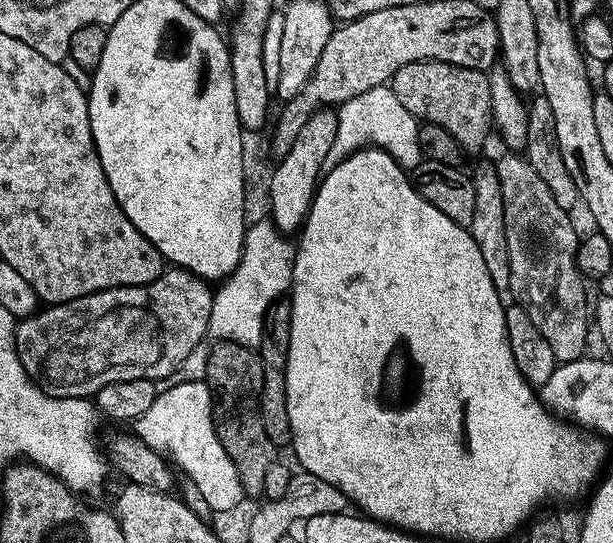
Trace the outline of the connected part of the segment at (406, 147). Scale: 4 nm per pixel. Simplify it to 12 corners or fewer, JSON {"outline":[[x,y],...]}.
{"outline":[[390,86],[340,106],[332,153],[336,167],[368,147],[413,163],[419,121]]}

